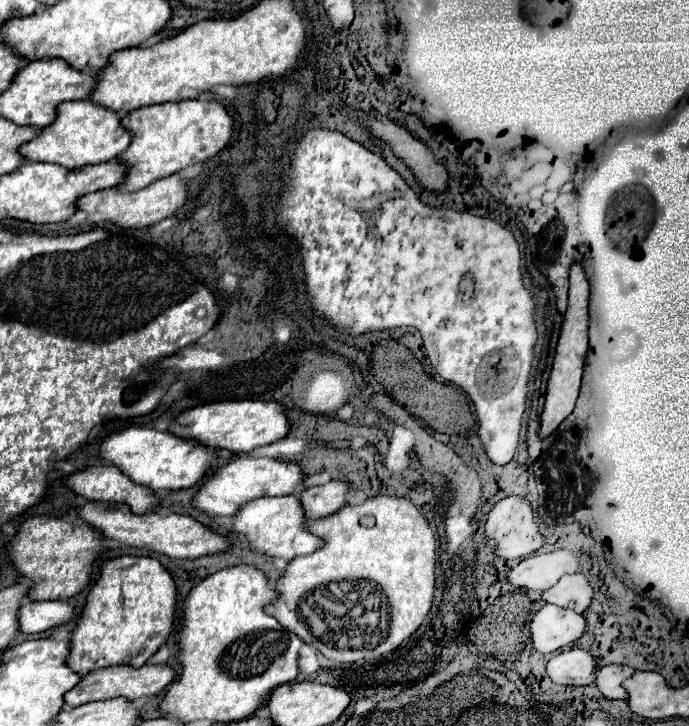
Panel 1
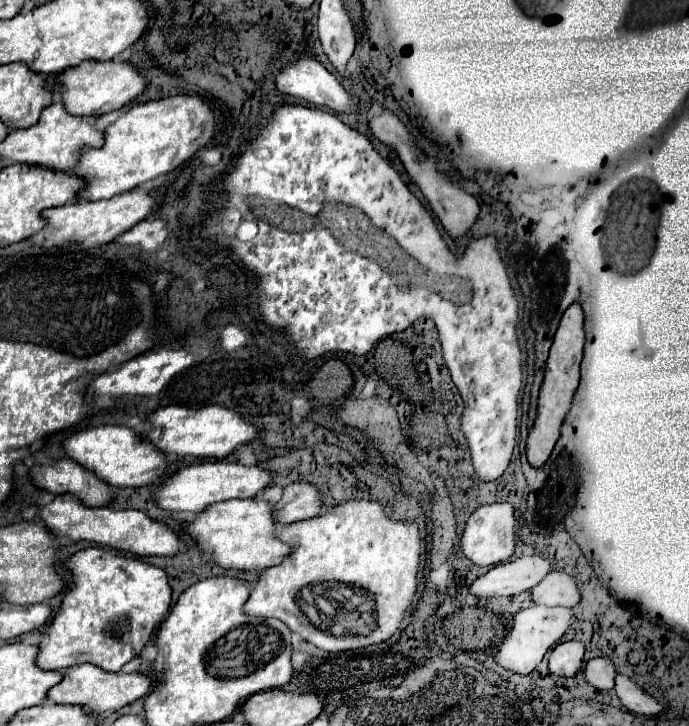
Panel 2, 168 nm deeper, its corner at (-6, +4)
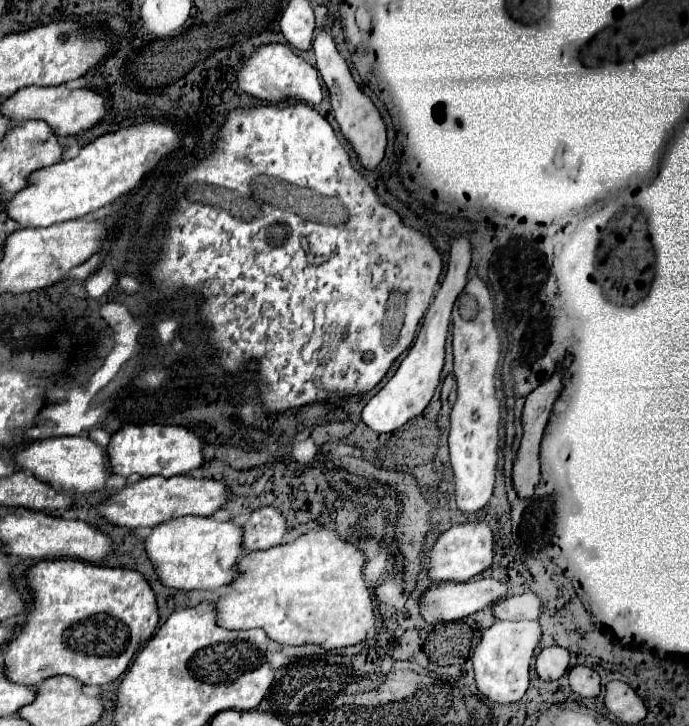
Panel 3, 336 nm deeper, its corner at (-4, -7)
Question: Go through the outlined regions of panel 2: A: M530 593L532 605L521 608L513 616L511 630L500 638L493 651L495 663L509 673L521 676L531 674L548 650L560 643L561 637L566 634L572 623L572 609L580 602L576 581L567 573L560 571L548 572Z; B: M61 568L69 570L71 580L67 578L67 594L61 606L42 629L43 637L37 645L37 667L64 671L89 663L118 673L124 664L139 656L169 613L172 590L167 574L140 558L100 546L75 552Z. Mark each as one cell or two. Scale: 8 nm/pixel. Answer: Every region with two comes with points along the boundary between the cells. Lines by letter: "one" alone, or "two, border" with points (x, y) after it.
A: two, border (532, 605), (560, 605), (571, 609)
B: one

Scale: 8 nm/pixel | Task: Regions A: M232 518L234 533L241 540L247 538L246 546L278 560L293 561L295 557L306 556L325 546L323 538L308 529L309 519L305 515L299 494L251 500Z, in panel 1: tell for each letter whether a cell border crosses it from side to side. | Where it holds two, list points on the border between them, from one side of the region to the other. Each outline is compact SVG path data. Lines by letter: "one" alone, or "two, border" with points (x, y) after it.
A: one

